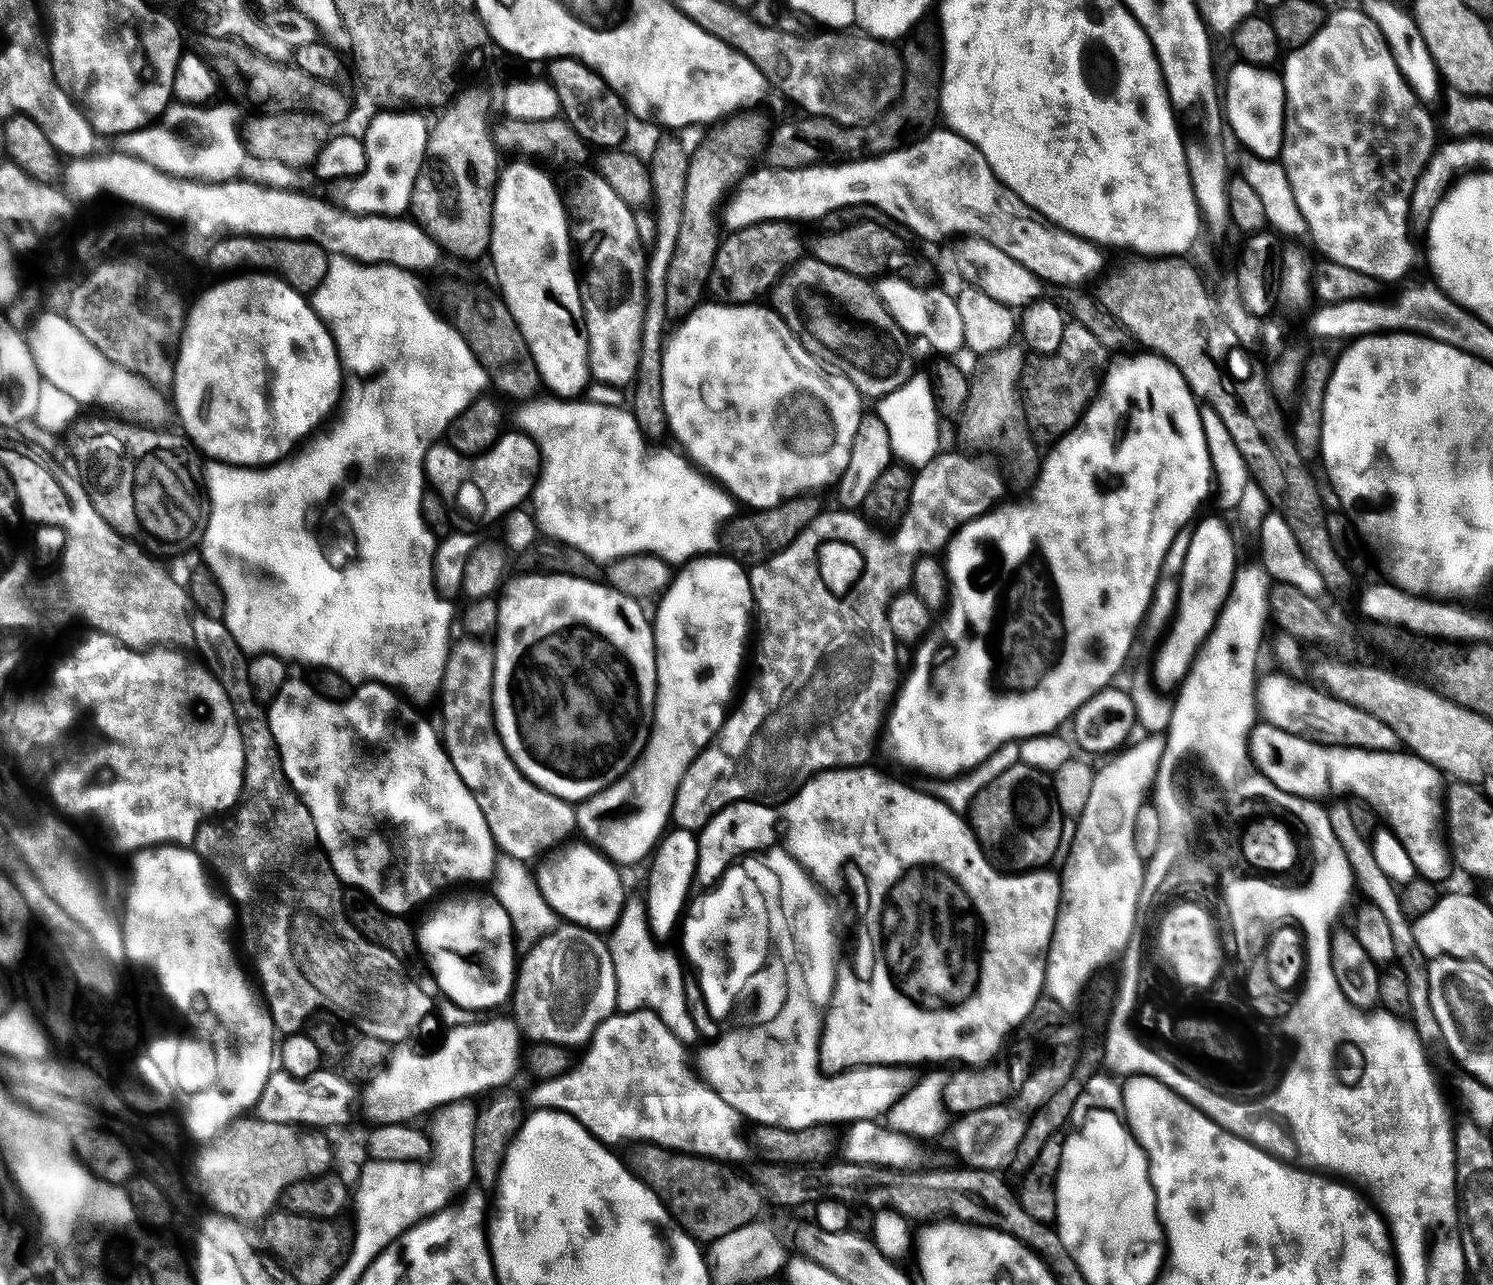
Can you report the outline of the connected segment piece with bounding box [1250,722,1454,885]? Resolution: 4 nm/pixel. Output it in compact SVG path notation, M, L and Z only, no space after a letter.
M1267 722L1257 723L1251 732L1250 764L1260 775L1270 783L1285 791L1286 794L1300 796L1302 799L1319 801L1327 794L1328 787L1337 792L1337 797L1344 798L1348 791L1373 804L1382 815L1388 819L1387 827L1394 832L1409 850L1416 864L1416 871L1425 880L1443 885L1444 880L1454 872L1454 857L1450 851L1450 840L1446 835L1446 784L1445 773L1440 772L1430 762L1411 754L1401 755L1395 752L1366 752L1357 748L1325 748L1323 744L1314 744L1300 736L1290 734L1286 730L1278 730Z

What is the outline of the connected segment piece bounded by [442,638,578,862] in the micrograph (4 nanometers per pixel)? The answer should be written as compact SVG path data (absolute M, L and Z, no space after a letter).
M471 638L457 643L448 655L448 665L444 675L442 701L444 700L444 732L442 728L442 743L448 752L458 778L476 795L478 806L490 826L490 834L496 841L497 849L505 856L525 862L536 862L545 854L561 847L569 839L573 831L577 831L576 808L569 801L558 798L536 784L531 784L518 770L508 753L505 737L492 736L493 728L498 724L488 724L488 684L494 686L495 655L487 643Z

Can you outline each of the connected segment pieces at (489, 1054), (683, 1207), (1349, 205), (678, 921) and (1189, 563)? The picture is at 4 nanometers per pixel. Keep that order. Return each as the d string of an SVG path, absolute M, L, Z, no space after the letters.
M488 1020L485 1024L461 1023L464 1032L453 1027L447 1033L444 1045L433 1047L436 1056L428 1051L425 1056L412 1056L400 1047L391 1053L391 1061L383 1066L388 1071L388 1080L384 1088L396 1092L396 1100L388 1104L384 1116L396 1116L396 1124L415 1121L415 1116L435 1113L447 1104L460 1101L468 1102L471 1096L480 1096L483 1092L492 1092L495 1088L504 1090L516 1076L522 1062L522 1047L516 1040L498 1032L498 1024Z
M641 1144L633 1147L631 1152L632 1171L660 1197L676 1223L697 1242L720 1240L726 1234L734 1234L734 1230L742 1230L742 1226L755 1224L763 1217L760 1215L764 1212L766 1196L761 1185L757 1181L755 1184L750 1177L735 1172L731 1163L707 1160L704 1156L691 1156L685 1152L671 1152L669 1148L659 1148L656 1144Z
M1359 7L1344 8L1341 12L1333 11L1328 17L1328 25L1309 44L1298 50L1289 51L1287 56L1283 61L1285 64L1282 79L1288 95L1290 120L1291 123L1296 123L1296 129L1293 132L1291 129L1290 134L1284 137L1282 163L1288 172L1292 189L1296 194L1296 201L1300 207L1300 212L1304 215L1304 220L1308 223L1311 236L1313 235L1318 243L1326 247L1331 261L1342 266L1350 266L1350 270L1358 270L1358 274L1370 274L1370 278L1381 281L1385 285L1392 284L1395 280L1406 279L1416 264L1416 244L1412 241L1412 224L1408 221L1414 216L1412 200L1416 197L1416 187L1420 179L1424 176L1428 164L1438 151L1436 124L1432 121L1431 114L1424 112L1421 116L1416 116L1416 111L1422 107L1416 91L1409 86L1408 80L1400 73L1396 56L1390 50L1382 30L1378 30L1376 23Z
M672 830L660 841L651 857L652 873L648 876L648 921L652 927L652 935L657 941L665 942L672 935L677 935L682 924L682 917L689 903L688 891L692 888L692 879L698 876L696 867L700 861L700 841L695 832Z
M1203 520L1195 525L1196 533L1184 556L1184 573L1178 576L1180 596L1175 617L1154 657L1155 687L1164 694L1175 693L1191 675L1196 657L1216 629L1236 581L1238 540L1233 529L1229 525L1227 528L1220 520Z

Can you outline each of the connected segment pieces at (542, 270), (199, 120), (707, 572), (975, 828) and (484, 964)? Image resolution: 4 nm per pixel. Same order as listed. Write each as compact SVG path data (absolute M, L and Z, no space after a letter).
M520 158L517 164L512 164L509 168L507 165L500 173L492 219L490 261L496 267L496 280L500 283L499 295L518 322L547 391L552 391L549 393L556 398L580 398L588 384L593 383L590 370L592 341L588 315L584 309L582 276L578 271L578 256L574 251L574 224L566 207L566 196L560 193L551 174L543 172L536 164L527 164L526 161L528 160Z
M183 102L171 105L161 124L140 129L125 137L127 153L150 162L155 168L172 176L209 183L231 183L243 175L242 170L250 161L250 152L244 139L240 106L218 105L203 106Z
M713 554L711 556L701 556L695 560L688 561L687 564L683 565L675 573L672 585L668 588L667 592L664 593L663 596L659 597L658 605L660 604L660 609L657 610L656 616L654 612L654 631L656 633L656 665L658 666L658 686L660 687L659 692L656 694L656 708L662 708L662 722L664 722L664 730L668 730L668 732L676 732L676 726L678 724L682 724L680 720L684 720L686 718L686 730L690 730L690 728L700 728L700 732L708 732L706 728L708 728L708 720L710 720L710 726L714 726L714 730L722 731L724 728L724 722L728 719L730 715L730 707L728 708L728 703L732 700L732 695L736 692L736 683L740 680L740 671L744 668L744 655L748 652L748 635L753 635L754 632L754 609L756 607L756 595L752 593L752 578L749 572L749 569L745 567L743 563L739 559L733 558L731 555L724 556L725 554Z
M1016 762L1013 768L997 775L992 784L986 786L976 796L970 811L970 827L985 849L993 853L1004 852L1004 856L1013 864L1017 873L1023 874L1033 870L1044 870L1060 852L1064 844L1064 823L1066 817L1058 802L1056 782L1053 773L1044 772L1034 766Z
M456 896L440 905L417 931L419 951L426 954L439 988L464 1010L507 1005L516 988L518 945L512 916L499 900L488 896Z

